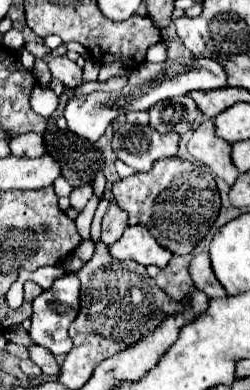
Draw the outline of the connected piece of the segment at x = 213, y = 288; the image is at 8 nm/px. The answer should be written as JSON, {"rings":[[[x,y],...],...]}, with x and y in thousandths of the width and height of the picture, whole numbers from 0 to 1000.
{"rings":[[[788,651],[764,667],[756,697],[772,708],[772,723],[796,744],[812,744],[836,764],[908,764],[900,738],[884,733],[884,723],[868,723],[868,708],[844,692],[844,667],[828,651]]]}

